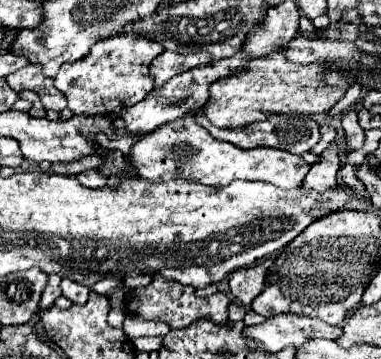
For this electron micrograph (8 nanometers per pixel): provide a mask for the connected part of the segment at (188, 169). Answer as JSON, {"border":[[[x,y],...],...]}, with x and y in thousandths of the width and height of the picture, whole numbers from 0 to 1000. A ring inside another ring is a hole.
{"border":[[[507,320],[433,343],[433,354],[402,365],[402,376],[375,376],[339,421],[339,448],[349,454],[365,493],[391,499],[396,510],[444,504],[444,499],[507,499],[533,515],[601,515],[617,499],[633,504],[696,504],[738,526],[769,526],[795,515],[795,499],[811,476],[811,460],[790,432],[769,432],[738,415],[675,409],[633,421],[606,398],[559,387]]]}

